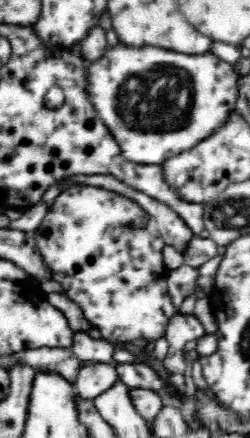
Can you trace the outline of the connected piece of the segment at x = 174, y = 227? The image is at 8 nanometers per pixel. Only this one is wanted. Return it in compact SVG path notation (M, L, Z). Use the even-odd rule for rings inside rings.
M111 174L71 175L71 177L63 177L59 183L53 183L53 185L49 185L49 187L47 187L47 191L45 191L45 195L41 197L40 201L50 208L50 206L55 202L55 198L65 189L66 185L69 183L98 186L105 188L106 190L119 192L119 194L124 195L131 200L135 200L141 209L145 210L151 217L153 217L153 219L155 219L155 223L158 227L159 233L161 234L161 237L163 238L163 242L165 242L167 245L173 246L177 251L180 251L181 253L186 251L187 245L196 236L194 231L188 225L185 225L185 221L181 219L181 216L175 213L175 211L171 210L169 206L162 204L161 202L149 197L148 195L145 195L145 193L141 191L137 191L136 189L129 187L129 185L123 183L123 181L119 181L117 177Z

